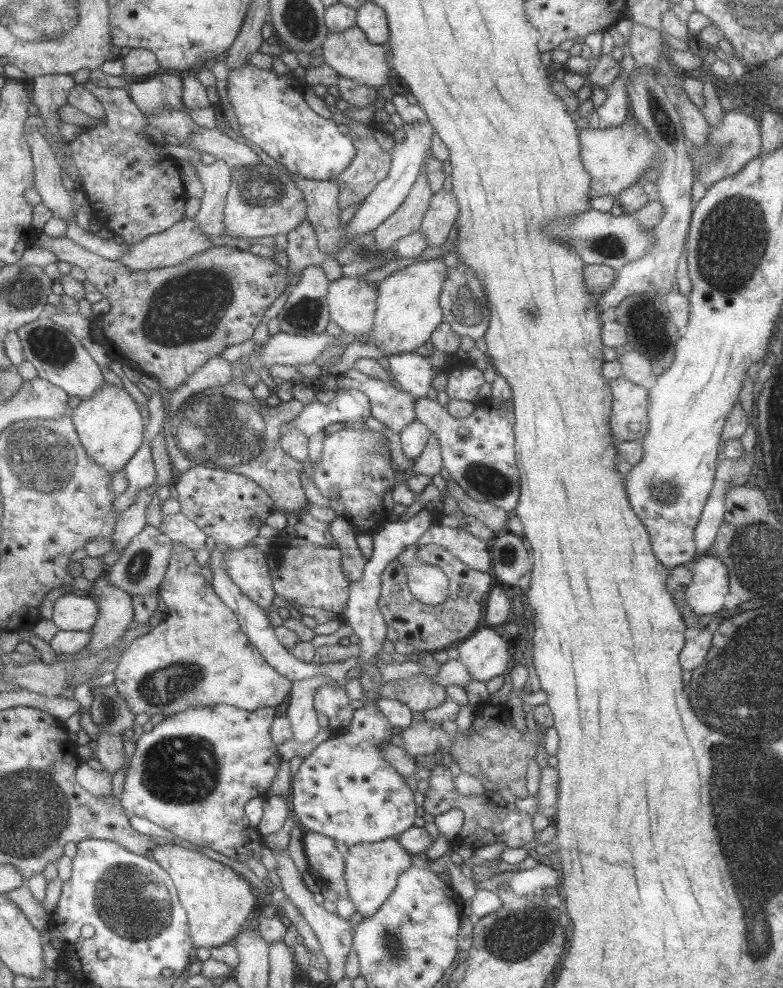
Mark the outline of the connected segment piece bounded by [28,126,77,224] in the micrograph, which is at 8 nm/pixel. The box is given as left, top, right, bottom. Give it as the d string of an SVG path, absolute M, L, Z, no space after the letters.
M31 126L28 137L36 166L35 185L41 193L42 204L53 212L53 216L69 224L70 220L77 218L77 207L71 197L73 192L63 186L63 173L55 151L38 128Z

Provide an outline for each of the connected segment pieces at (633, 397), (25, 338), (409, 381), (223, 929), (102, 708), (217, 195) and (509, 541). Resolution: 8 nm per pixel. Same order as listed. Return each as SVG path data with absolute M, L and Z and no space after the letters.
M623 376L607 379L612 407L609 426L615 442L641 440L648 431L647 389Z
M42 317L33 322L24 324L16 330L22 340L26 358L31 361L39 371L40 377L51 384L63 388L70 397L81 398L82 401L93 398L97 392L101 392L105 380L101 366L91 358L91 354L85 350L85 346L67 328Z
M435 351L427 356L414 352L402 352L386 357L389 372L396 386L411 397L424 398L433 378L433 368L441 369L447 362L447 357L441 351Z
M157 845L153 857L170 874L190 918L191 937L196 948L209 949L231 942L255 906L255 894L240 874L196 850L179 845Z
M115 682L95 688L90 712L92 720L100 728L99 737L95 742L95 758L105 771L117 774L121 768L129 767L130 764L130 760L125 756L125 746L123 746L121 733L125 732L127 728L131 729L135 726L135 713L129 708L125 698L118 693L118 686Z
M221 159L211 164L199 164L197 167L203 196L195 222L203 234L210 237L225 238L224 204L231 185L232 168Z
M504 531L493 535L488 545L492 576L495 576L501 584L507 584L513 591L516 590L517 580L525 576L525 572L532 567L530 553L523 545L522 538Z

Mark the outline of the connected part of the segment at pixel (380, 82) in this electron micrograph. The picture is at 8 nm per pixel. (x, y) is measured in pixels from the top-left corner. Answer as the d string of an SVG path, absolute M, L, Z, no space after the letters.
M356 24L343 32L328 32L321 50L324 64L333 68L339 76L376 89L388 84L390 69L385 62L385 50L381 45L370 44Z

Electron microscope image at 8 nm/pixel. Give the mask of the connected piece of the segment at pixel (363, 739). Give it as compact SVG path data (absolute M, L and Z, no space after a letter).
M376 701L364 703L353 711L346 726L345 735L327 738L317 744L312 752L299 764L291 779L290 809L296 823L317 834L323 834L342 842L347 847L357 843L372 843L395 837L413 824L413 818L420 810L413 801L413 791L409 789L404 778L383 758L380 746L389 742L392 724L381 714Z

